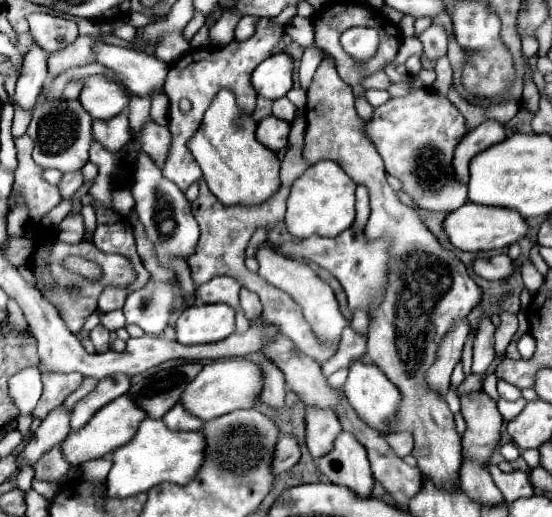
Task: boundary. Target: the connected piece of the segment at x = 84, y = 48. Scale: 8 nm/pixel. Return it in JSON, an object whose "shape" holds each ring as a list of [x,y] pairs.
{"shape":[[[77,37],[75,43],[67,45],[61,51],[49,53],[47,57],[47,71],[49,71],[49,79],[53,81],[57,75],[73,69],[73,67],[81,67],[87,63],[93,63],[95,57],[91,57],[91,45],[95,45],[95,41],[101,41],[97,37]]]}

